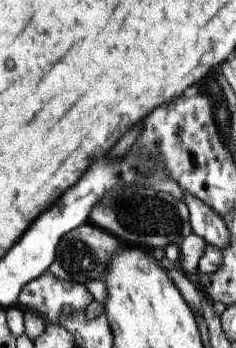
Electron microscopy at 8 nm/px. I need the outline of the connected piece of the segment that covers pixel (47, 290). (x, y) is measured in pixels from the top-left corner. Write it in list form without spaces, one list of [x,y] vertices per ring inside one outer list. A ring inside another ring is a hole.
[[[51,271],[29,281],[18,296],[17,302],[37,312],[46,324],[57,324],[59,315],[77,312],[94,300],[85,284],[63,281]]]

